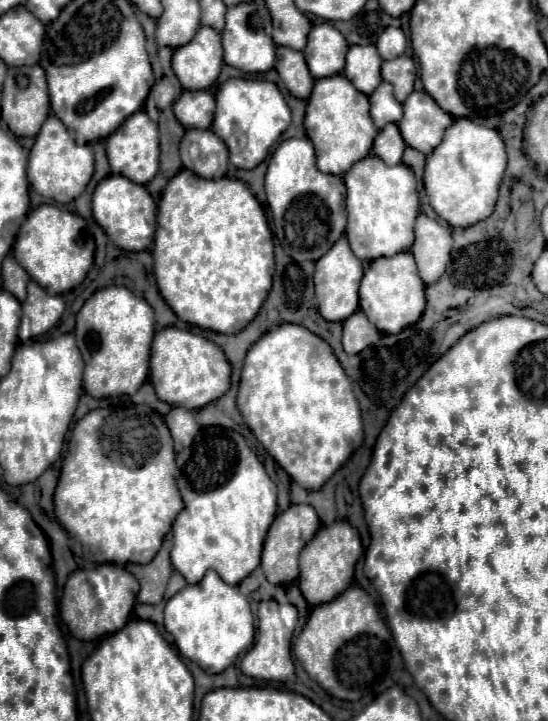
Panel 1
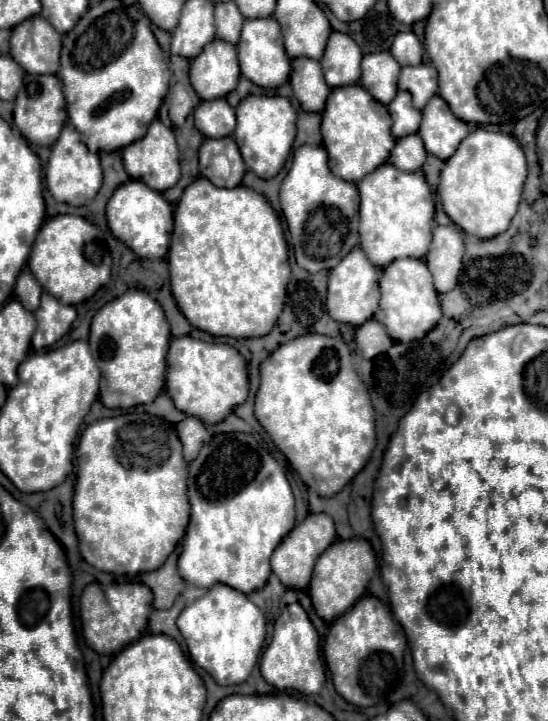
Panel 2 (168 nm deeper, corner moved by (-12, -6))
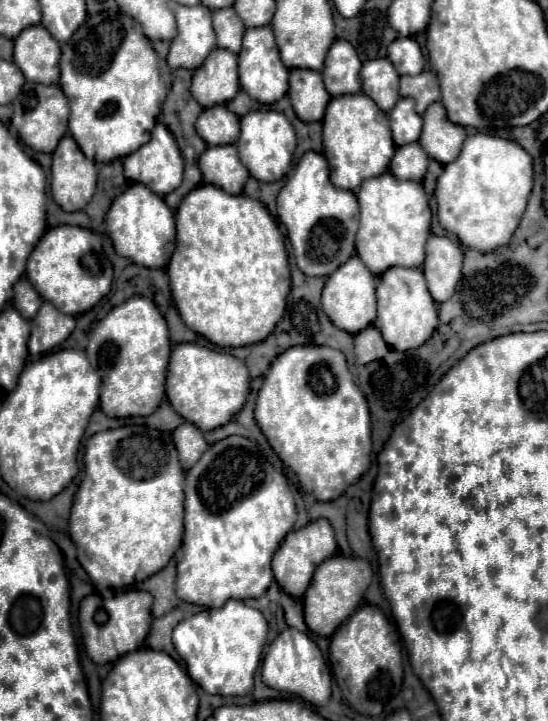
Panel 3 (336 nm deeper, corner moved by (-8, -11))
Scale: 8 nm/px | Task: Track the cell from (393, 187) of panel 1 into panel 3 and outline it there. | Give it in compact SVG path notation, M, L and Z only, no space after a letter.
M390 171L384 175L366 179L358 193L360 203L360 227L356 235L356 253L364 265L382 275L388 267L420 267L424 263L424 247L430 235L430 207L422 183L400 181Z

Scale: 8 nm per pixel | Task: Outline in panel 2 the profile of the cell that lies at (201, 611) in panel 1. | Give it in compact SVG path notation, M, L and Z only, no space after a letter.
M224 584L212 586L202 598L186 606L178 616L178 628L186 640L192 662L204 668L220 686L246 682L258 662L266 638L266 620L262 610L252 604L246 594Z

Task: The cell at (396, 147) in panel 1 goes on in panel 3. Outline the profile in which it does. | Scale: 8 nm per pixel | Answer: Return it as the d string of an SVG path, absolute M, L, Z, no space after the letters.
M408 143L404 147L398 147L392 163L390 163L390 171L398 177L398 179L412 179L412 181L422 181L426 169L428 169L428 155L424 153L424 149L418 143Z

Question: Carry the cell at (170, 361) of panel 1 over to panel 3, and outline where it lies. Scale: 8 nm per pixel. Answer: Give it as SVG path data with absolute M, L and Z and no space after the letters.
M196 343L174 345L166 377L166 397L176 413L194 423L200 431L212 431L232 421L246 403L248 389L250 375L244 361Z

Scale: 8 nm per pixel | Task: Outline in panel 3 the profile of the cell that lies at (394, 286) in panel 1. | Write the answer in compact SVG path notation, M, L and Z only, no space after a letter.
M390 267L384 275L380 275L380 283L376 287L378 297L378 317L374 327L382 333L384 341L396 351L408 351L420 347L438 325L436 301L432 299L422 269L408 267Z

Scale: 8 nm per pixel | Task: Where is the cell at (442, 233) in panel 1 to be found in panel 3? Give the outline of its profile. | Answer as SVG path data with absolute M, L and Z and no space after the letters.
M430 235L426 243L426 261L424 261L424 277L428 281L428 289L434 301L448 301L454 293L456 283L462 273L462 249L458 241L450 237Z

